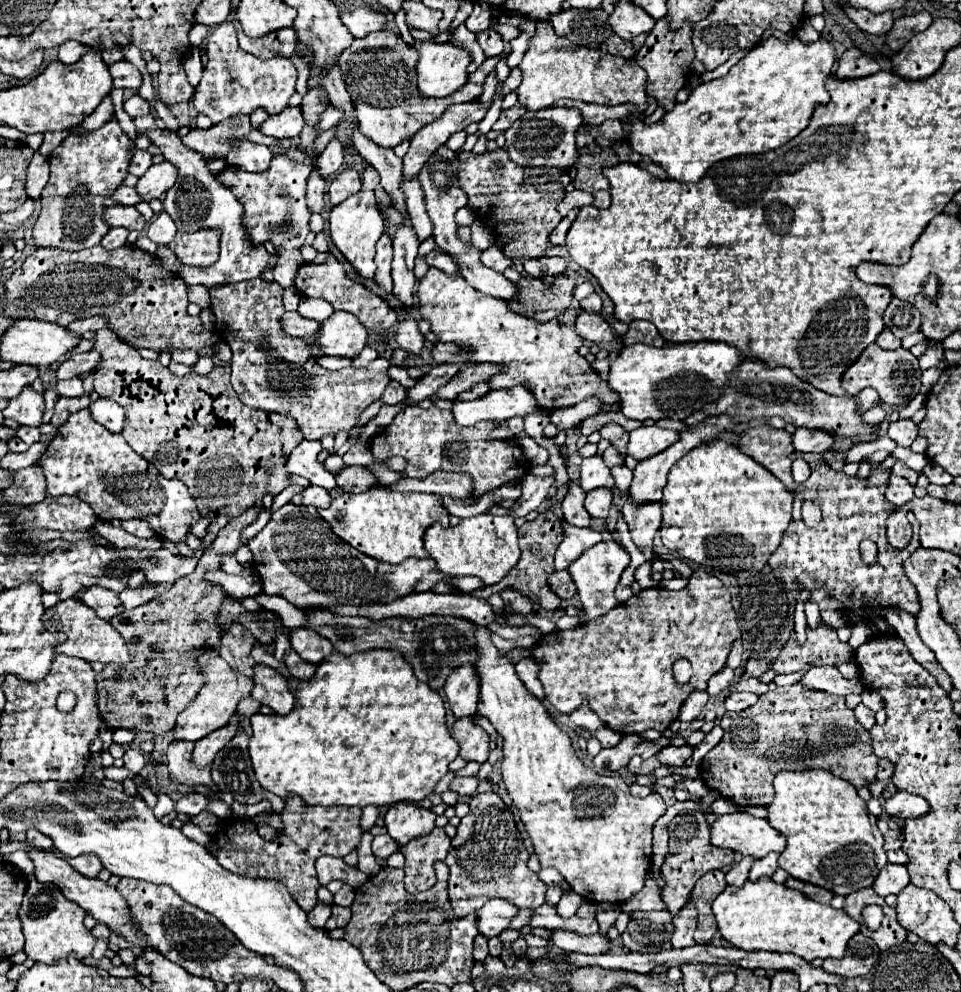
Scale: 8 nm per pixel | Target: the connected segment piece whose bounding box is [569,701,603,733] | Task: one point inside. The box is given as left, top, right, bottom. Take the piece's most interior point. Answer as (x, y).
(584, 717)

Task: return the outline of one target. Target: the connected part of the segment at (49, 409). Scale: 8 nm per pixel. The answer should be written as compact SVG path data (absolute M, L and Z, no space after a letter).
M47 389L47 391L45 391L45 413L43 413L43 423L49 423L51 415L53 415L53 405L55 405L57 399L59 399L59 395L57 395L55 389Z

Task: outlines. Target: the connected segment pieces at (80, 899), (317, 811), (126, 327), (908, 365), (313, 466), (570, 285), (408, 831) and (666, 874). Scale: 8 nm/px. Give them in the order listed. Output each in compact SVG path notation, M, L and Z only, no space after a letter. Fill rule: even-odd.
M15 839L15 851L19 851L19 849L27 851L27 853L31 855L31 861L35 863L35 869L37 869L37 879L39 879L41 883L47 883L47 881L49 881L49 883L55 883L55 885L63 891L63 895L65 895L67 899L71 899L73 903L77 903L79 907L83 907L87 913L91 913L97 921L105 923L105 925L107 925L109 929L113 929L117 935L125 937L125 939L127 939L129 943L133 943L135 947L141 947L141 949L147 947L147 943L143 943L143 941L139 941L139 939L135 937L135 927L131 925L129 911L127 911L127 903L125 903L125 899L117 893L115 887L111 887L109 883L105 883L105 881L101 881L101 879L97 879L97 877L87 879L87 877L79 875L75 869L71 869L71 865L67 863L67 859L57 857L55 851L39 851L39 849L31 847L27 841L17 841L17 839Z
M297 795L285 799L285 809L279 813L283 829L273 841L263 839L251 819L233 819L223 825L223 829L205 845L207 851L229 871L245 877L267 877L281 881L289 893L295 893L293 899L303 911L311 911L317 903L317 875L315 861L321 855L345 857L351 853L363 835L359 827L361 809L359 807L309 807ZM283 839L289 839L289 845L283 845Z
M123 245L119 249L107 251L105 247L91 247L83 251L63 251L57 247L39 247L31 253L21 267L5 283L7 295L3 299L3 309L7 317L13 319L41 319L67 327L75 319L105 315L111 323L111 331L131 347L147 347L153 351L175 351L175 349L193 349L201 351L203 347L213 345L219 337L213 329L203 329L199 317L187 313L187 285L181 277L167 271L159 257L141 251L135 245Z
M873 343L871 347L867 347L867 351L863 351L863 355L859 355L859 359L851 367L847 367L847 371L843 373L843 379L841 379L841 387L849 395L859 393L863 387L873 387L873 389L877 389L883 403L901 405L905 401L911 401L919 393L919 387L921 387L919 377L921 377L921 369L919 369L917 357L911 355L911 351L907 351L907 349L883 351L883 349L879 349L879 345Z
M301 441L299 447L295 447L295 451L289 455L285 471L301 475L305 479L309 479L309 483L313 485L321 485L327 491L335 489L335 477L325 471L323 463L317 459L317 455L323 451L319 441Z
M523 275L517 281L519 295L511 299L511 309L525 317L533 317L539 323L547 323L553 317L559 317L563 309L569 307L573 299L575 281L567 275L557 275L553 287L545 285L539 277Z
M397 803L389 807L385 815L385 827L399 845L405 845L413 837L429 833L435 827L435 819L437 815L433 809L425 809L415 803Z
M681 813L669 823L669 853L661 865L661 877L665 881L665 887L661 891L661 899L667 907L669 913L679 913L687 899L689 893L695 885L695 881L713 869L727 869L733 865L733 851L713 847L709 841L709 823L705 819L705 813Z

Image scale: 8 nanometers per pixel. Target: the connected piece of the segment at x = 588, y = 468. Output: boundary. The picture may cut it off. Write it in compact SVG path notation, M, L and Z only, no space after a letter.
M593 455L593 457L583 459L579 479L581 479L579 485L583 487L583 491L591 491L591 489L597 489L597 487L607 487L607 489L615 487L613 479L611 479L611 471L603 463L601 455Z

